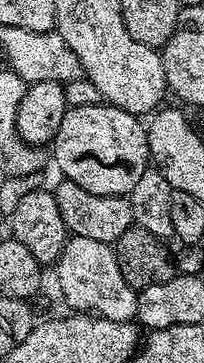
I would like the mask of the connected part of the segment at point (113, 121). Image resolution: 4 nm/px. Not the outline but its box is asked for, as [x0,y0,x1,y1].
[50,101,150,197]

